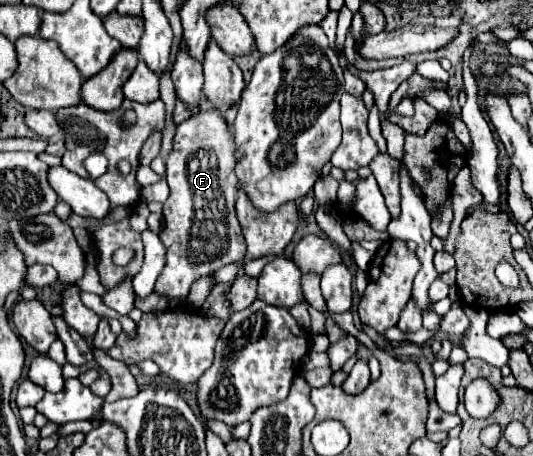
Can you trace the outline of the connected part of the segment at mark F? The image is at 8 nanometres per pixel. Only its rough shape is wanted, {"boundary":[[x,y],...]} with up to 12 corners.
{"boundary":[[218,110],[176,128],[154,286],[244,258],[234,136]]}

